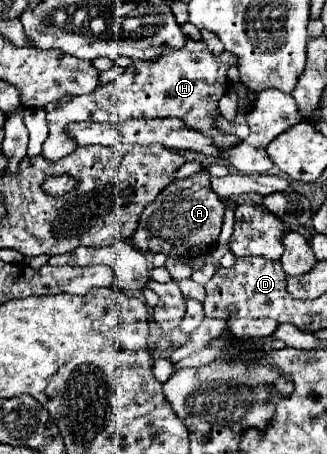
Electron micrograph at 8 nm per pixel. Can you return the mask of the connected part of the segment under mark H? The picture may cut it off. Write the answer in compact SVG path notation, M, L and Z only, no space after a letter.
M186 39L186 47L180 51L168 49L158 61L154 63L142 63L136 61L132 67L128 67L116 81L98 85L94 93L72 97L70 101L60 101L54 111L46 115L50 135L44 141L42 157L50 161L58 161L60 157L70 155L76 148L76 142L66 134L68 123L76 121L96 121L96 123L112 123L120 125L122 121L146 117L176 117L182 119L190 129L200 131L214 139L214 143L220 149L238 145L240 139L234 135L226 135L220 129L214 127L214 119L218 115L218 101L228 89L228 67L236 65L236 57L232 53L212 55L206 49L204 41L192 41Z

